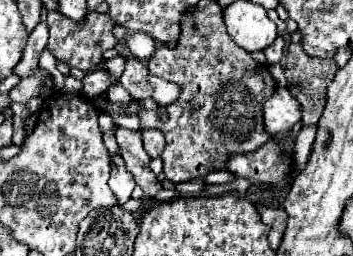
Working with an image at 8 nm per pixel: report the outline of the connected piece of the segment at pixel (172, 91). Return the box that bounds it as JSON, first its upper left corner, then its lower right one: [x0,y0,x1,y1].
[120,56,182,106]

